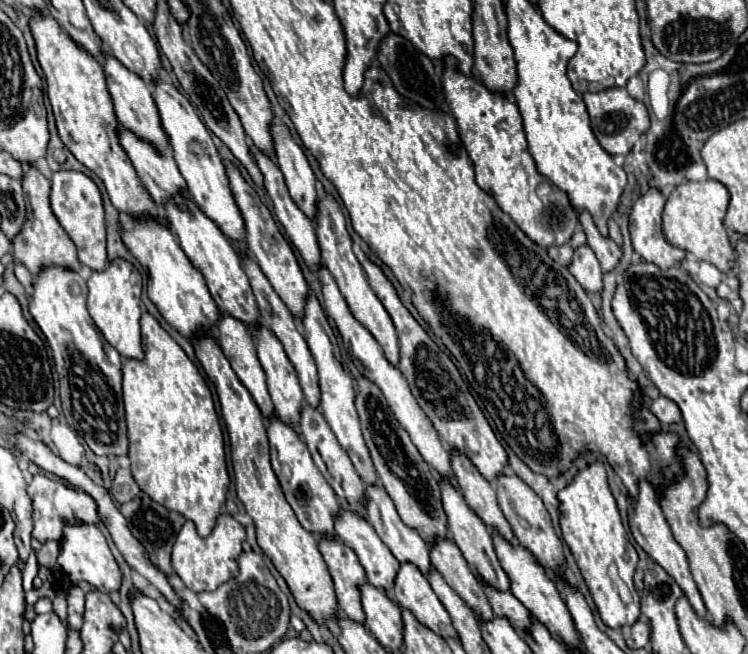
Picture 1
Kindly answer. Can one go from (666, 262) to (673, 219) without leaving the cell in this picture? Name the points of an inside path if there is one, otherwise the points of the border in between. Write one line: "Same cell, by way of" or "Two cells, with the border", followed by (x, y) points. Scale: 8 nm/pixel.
Two cells, with the border (666, 194), (667, 200), (662, 216), (664, 236), (672, 246), (685, 250)

